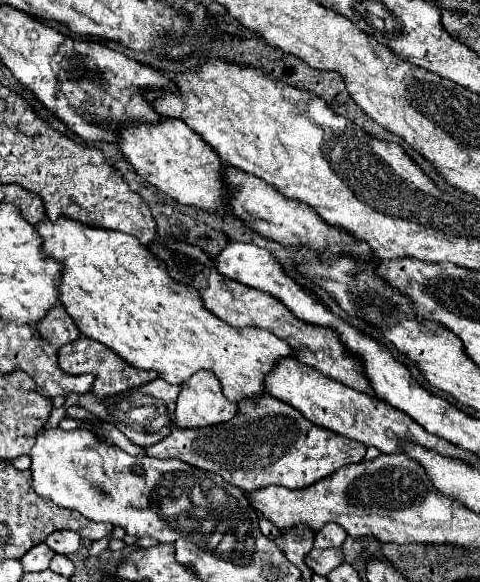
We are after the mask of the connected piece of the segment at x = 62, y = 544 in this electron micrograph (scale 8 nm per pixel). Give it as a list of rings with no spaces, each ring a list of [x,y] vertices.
[[[55,531],[45,543],[59,555],[71,555],[79,549],[81,537],[75,531]]]

